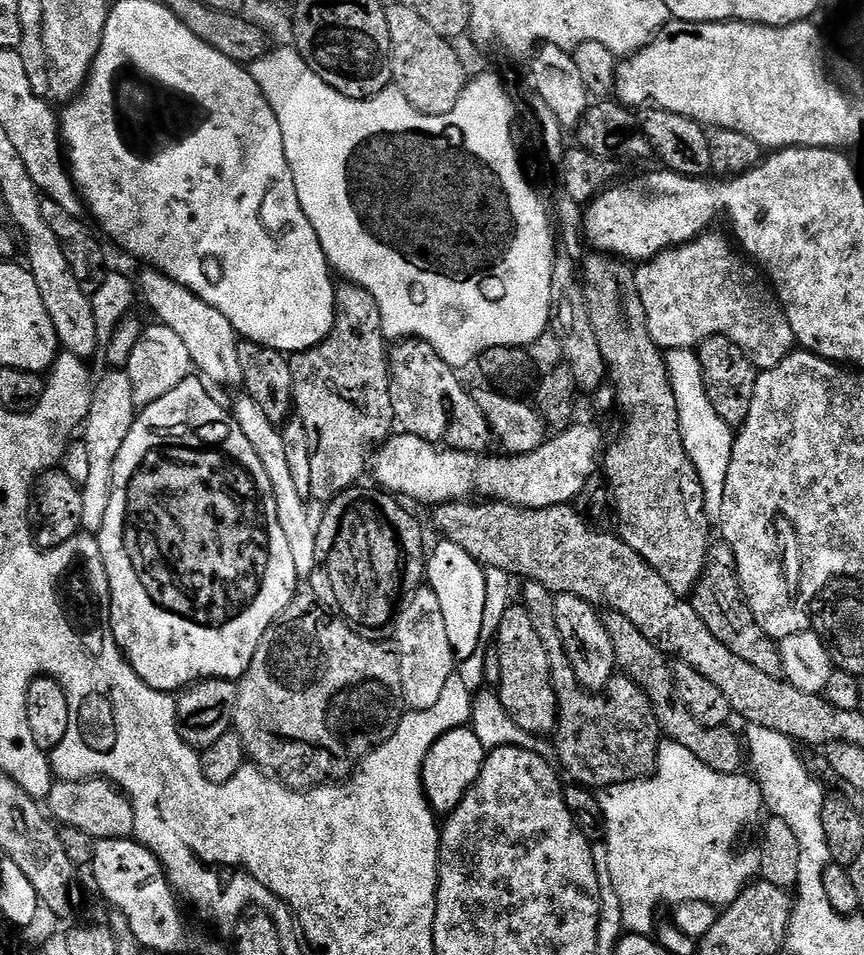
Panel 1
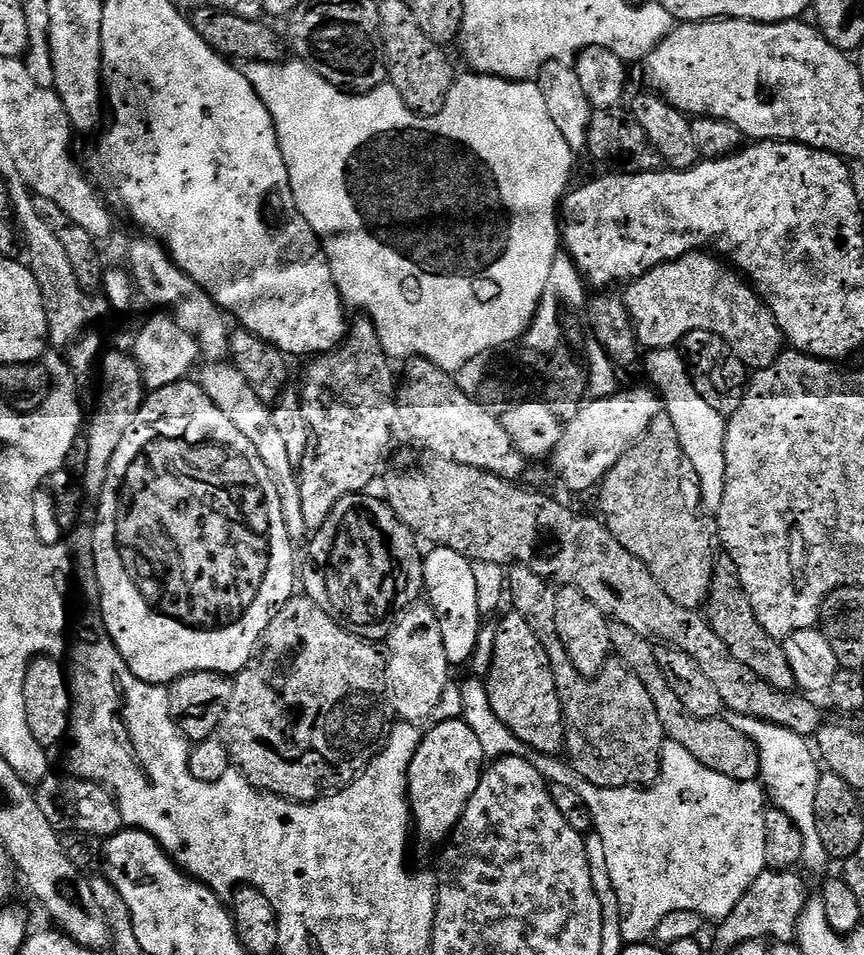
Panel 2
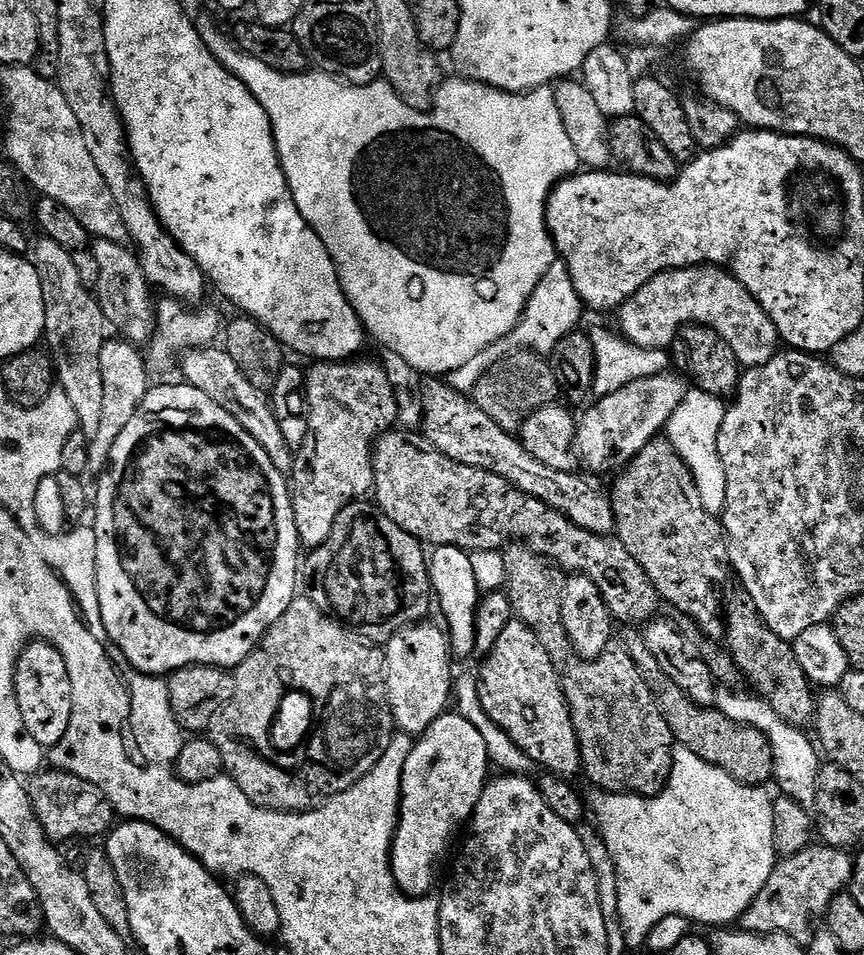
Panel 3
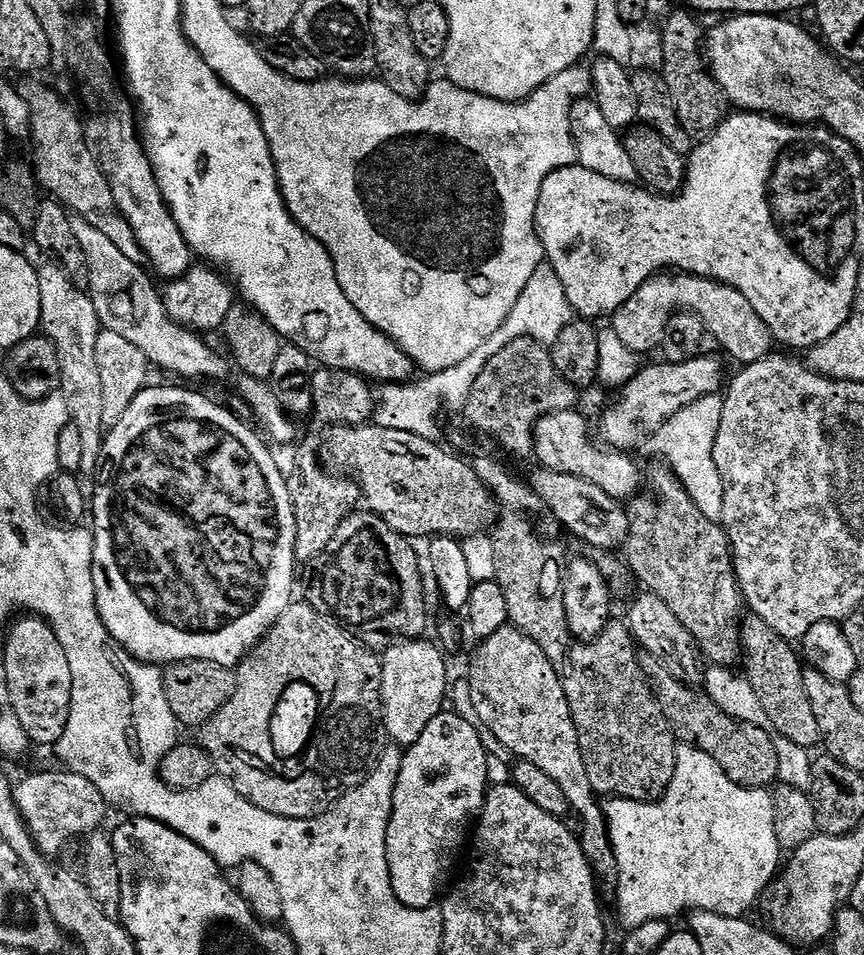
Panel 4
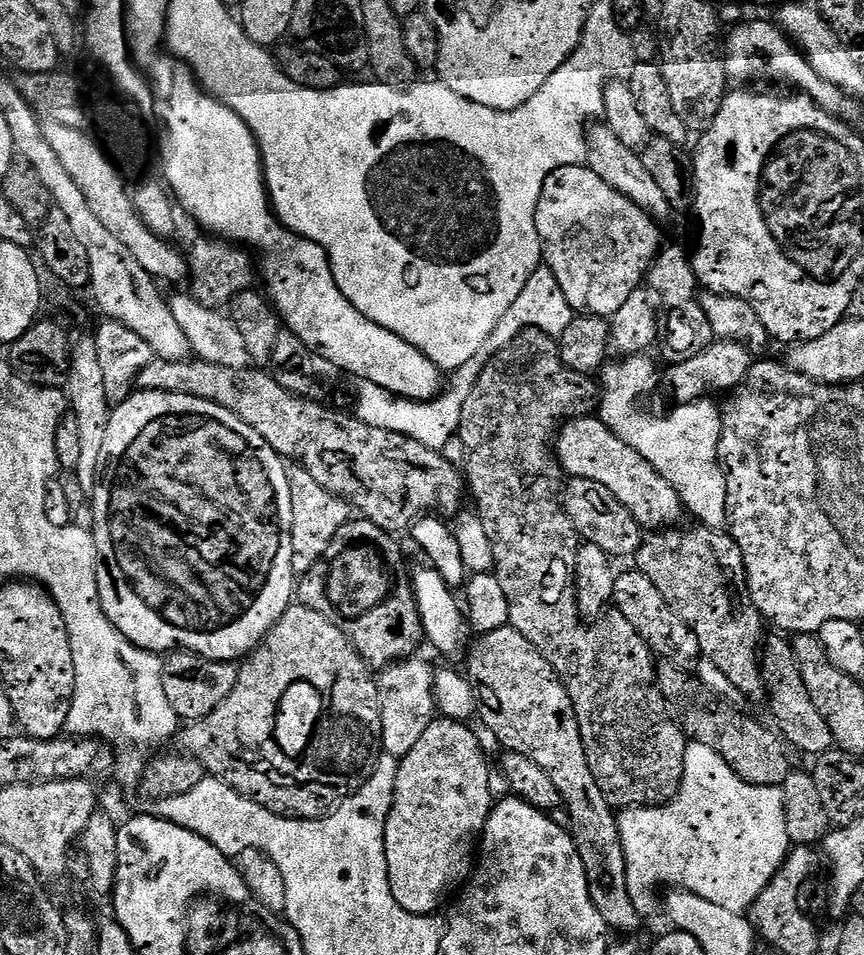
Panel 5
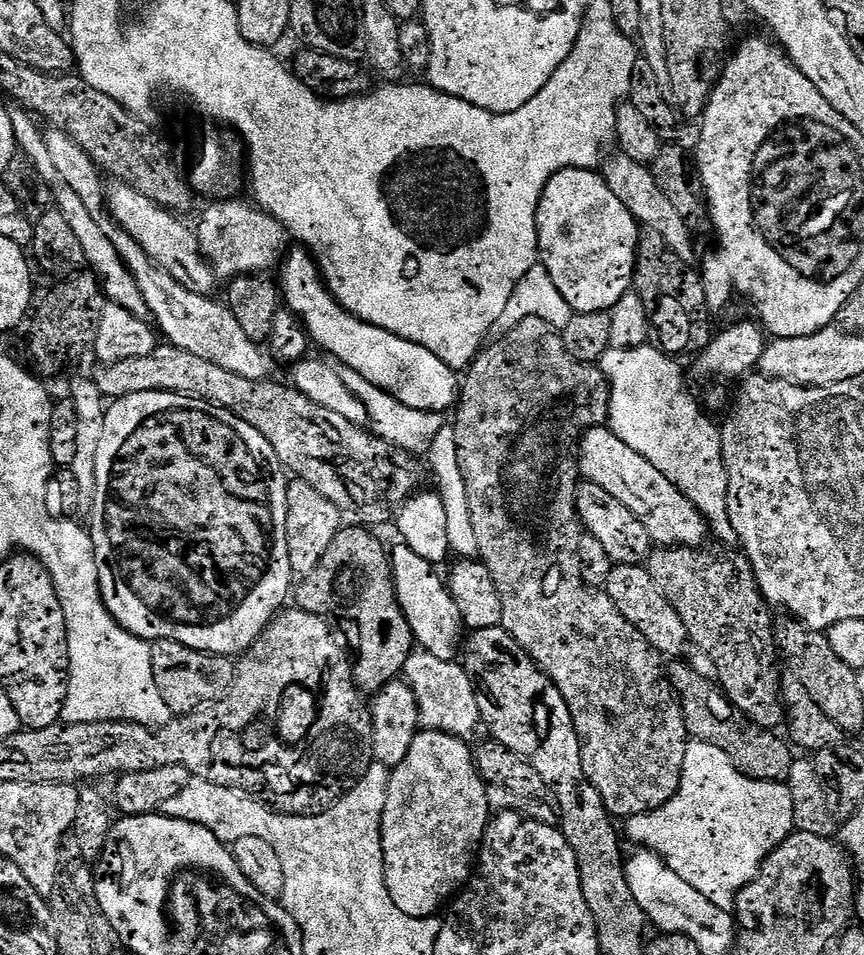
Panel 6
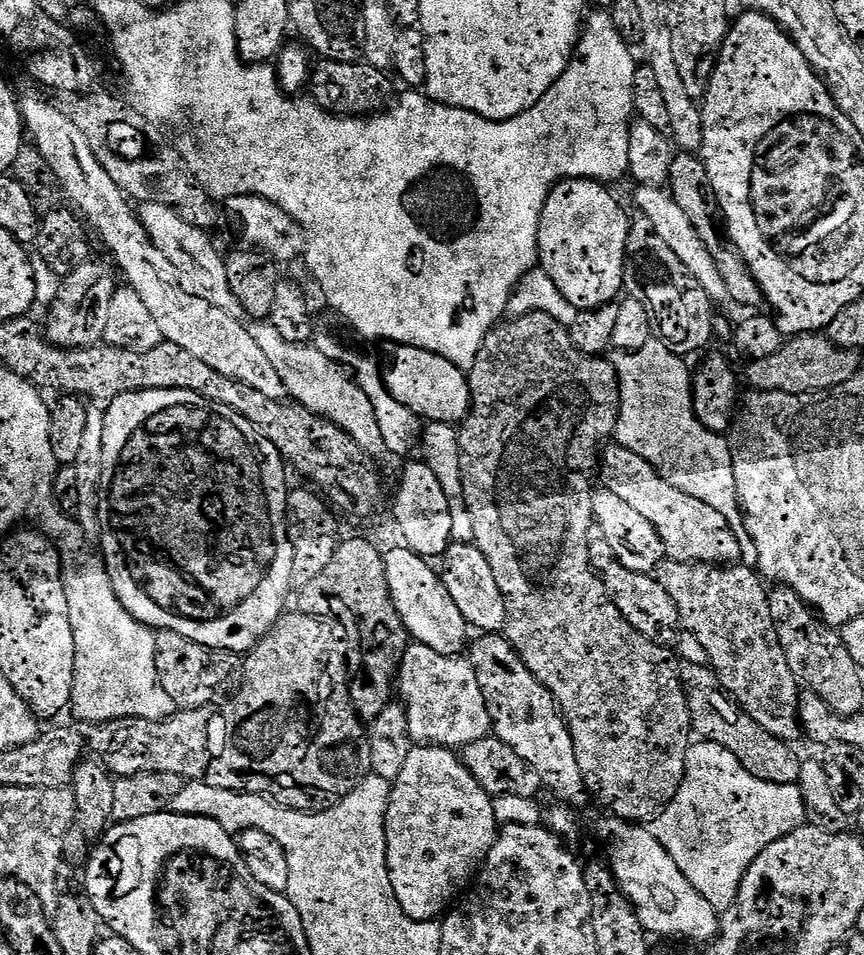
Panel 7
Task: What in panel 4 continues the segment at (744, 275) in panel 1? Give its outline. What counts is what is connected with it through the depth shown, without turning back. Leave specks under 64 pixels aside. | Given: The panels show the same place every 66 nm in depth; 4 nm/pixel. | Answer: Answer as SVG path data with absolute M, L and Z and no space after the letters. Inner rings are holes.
M657 274L653 276L618 309L615 316L611 317L610 326L618 334L622 346L626 346L637 354L645 354L644 352L650 351L651 348L657 347L659 349L663 345L668 323L671 322L672 316L676 313L692 313L702 322L706 322L710 334L714 334L717 345L721 349L725 348L737 360L737 365L747 366L753 364L763 360L765 356L773 351L774 341L770 330L766 326L766 322L762 322L762 318L758 318L754 306L750 306L750 302L746 302L746 298L742 298L742 294L738 294L738 290L720 284L717 280L708 280L704 276L690 276L687 274Z

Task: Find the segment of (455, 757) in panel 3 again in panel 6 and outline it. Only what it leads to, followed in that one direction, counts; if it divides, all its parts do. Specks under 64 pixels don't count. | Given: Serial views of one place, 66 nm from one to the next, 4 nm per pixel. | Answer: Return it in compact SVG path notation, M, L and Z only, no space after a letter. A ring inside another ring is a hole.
M420 730L417 731L414 742L410 742L410 750L406 750L406 758L391 769L388 777L388 789L386 790L386 806L382 814L382 826L380 837L382 838L382 850L384 851L384 881L390 890L390 898L394 898L394 906L402 910L410 918L432 918L437 915L436 911L443 909L467 885L472 878L474 865L478 860L478 853L484 843L484 831L488 828L490 811L488 812L489 785L485 784L480 772L476 769L473 749L468 749L469 741L459 736L452 736L450 733Z

